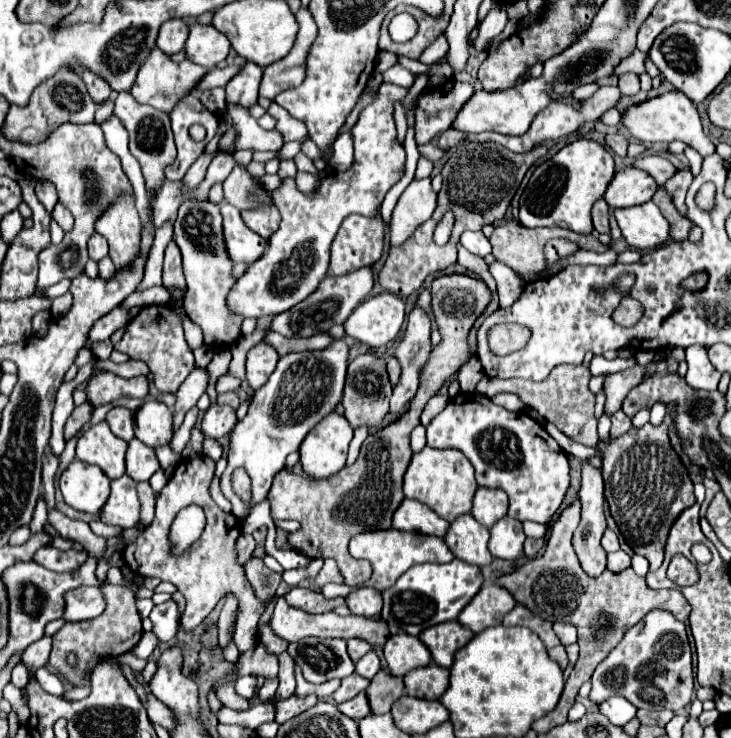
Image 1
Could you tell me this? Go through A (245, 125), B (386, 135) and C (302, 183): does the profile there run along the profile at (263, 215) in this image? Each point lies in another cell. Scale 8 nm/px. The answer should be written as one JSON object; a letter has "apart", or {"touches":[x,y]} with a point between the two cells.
{"A":"apart","B":{"touches":[279,220]},"C":"apart"}

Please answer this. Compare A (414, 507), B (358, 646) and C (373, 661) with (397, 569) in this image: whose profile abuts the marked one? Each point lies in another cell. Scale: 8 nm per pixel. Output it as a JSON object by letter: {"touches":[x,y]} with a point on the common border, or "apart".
{"A":{"touches":[418,532]},"B":"apart","C":"apart"}

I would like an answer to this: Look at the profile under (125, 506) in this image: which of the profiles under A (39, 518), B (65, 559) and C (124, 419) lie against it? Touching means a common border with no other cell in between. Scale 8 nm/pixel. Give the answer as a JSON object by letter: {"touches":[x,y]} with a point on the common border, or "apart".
{"A":"apart","B":"apart","C":"apart"}

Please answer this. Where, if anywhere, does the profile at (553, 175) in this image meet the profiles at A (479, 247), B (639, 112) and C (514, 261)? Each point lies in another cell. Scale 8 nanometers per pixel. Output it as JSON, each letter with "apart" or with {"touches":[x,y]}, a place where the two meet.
{"A":"apart","B":"apart","C":{"touches":[551,226]}}

